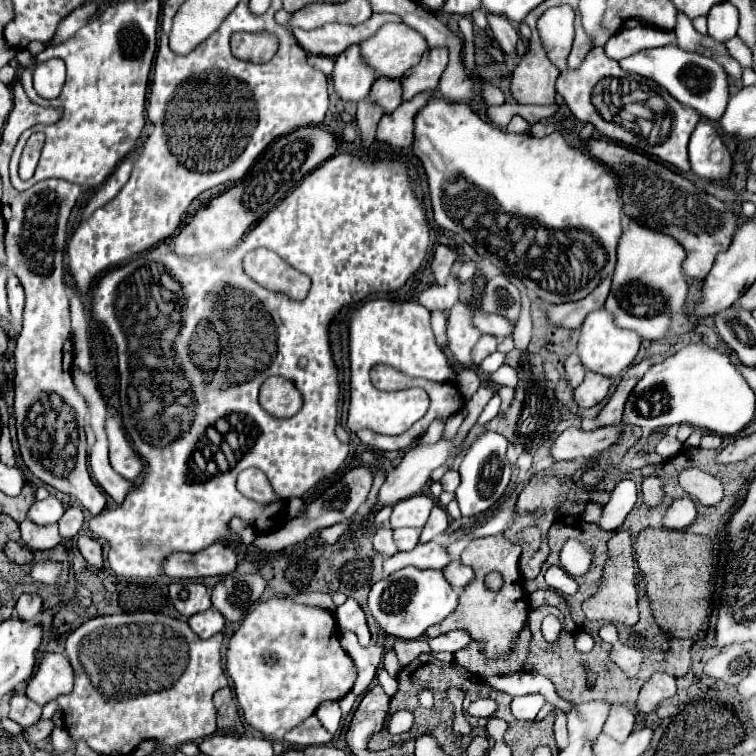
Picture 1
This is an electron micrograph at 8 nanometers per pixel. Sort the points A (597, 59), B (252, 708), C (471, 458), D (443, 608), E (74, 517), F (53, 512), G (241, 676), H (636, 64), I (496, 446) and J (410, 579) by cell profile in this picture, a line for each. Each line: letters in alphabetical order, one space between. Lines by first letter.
A
B G
C I
D J
E
F
H

